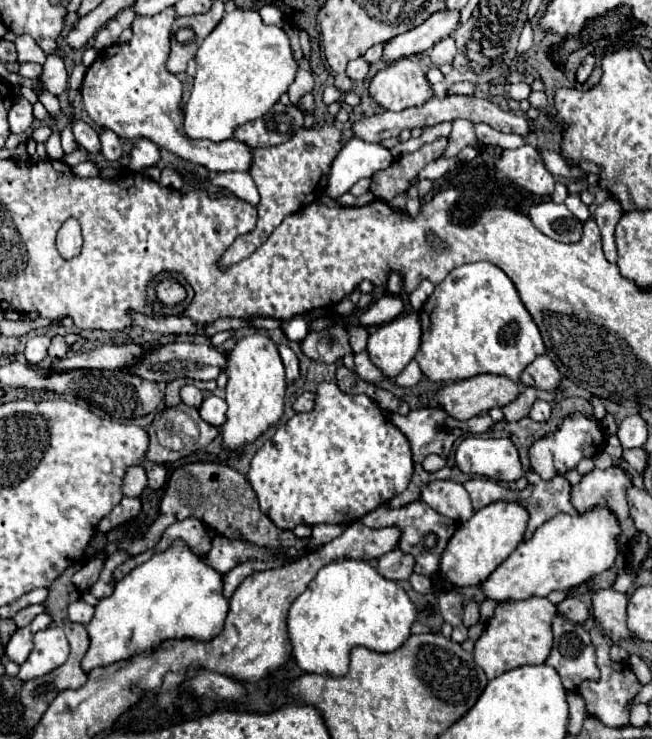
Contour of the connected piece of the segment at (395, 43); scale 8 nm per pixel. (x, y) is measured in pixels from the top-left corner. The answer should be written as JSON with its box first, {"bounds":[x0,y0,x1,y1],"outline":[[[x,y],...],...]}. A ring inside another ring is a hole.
{"bounds":[383,9,461,61],"outline":[[[445,9],[439,13],[433,13],[425,23],[419,27],[401,33],[399,37],[393,37],[385,43],[383,61],[397,61],[401,57],[411,57],[429,51],[439,39],[449,37],[457,27],[461,25],[461,11],[457,9]]]}

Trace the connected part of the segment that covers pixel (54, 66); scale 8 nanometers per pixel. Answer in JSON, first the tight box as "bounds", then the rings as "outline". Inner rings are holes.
{"bounds":[41,55,67,91],"outline":[[[49,55],[45,65],[43,65],[43,75],[41,75],[43,83],[47,89],[57,89],[57,91],[65,91],[67,89],[67,71],[65,71],[65,63],[61,57],[57,55]]]}

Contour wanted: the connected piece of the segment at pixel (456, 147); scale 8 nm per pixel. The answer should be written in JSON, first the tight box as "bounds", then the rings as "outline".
{"bounds":[443,119,477,157],"outline":[[[455,119],[455,121],[453,121],[451,135],[449,135],[449,145],[447,145],[447,149],[445,149],[443,155],[445,155],[445,157],[453,157],[453,155],[457,155],[463,147],[473,145],[473,143],[477,143],[473,123],[467,121],[467,119]]]}

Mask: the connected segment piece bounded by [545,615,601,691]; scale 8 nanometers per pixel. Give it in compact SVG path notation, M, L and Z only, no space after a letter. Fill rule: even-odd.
M561 615L553 617L555 643L551 649L547 665L555 667L565 689L575 691L581 681L599 681L597 657L591 645L589 633L581 625L573 625ZM571 637L577 637L575 641Z

